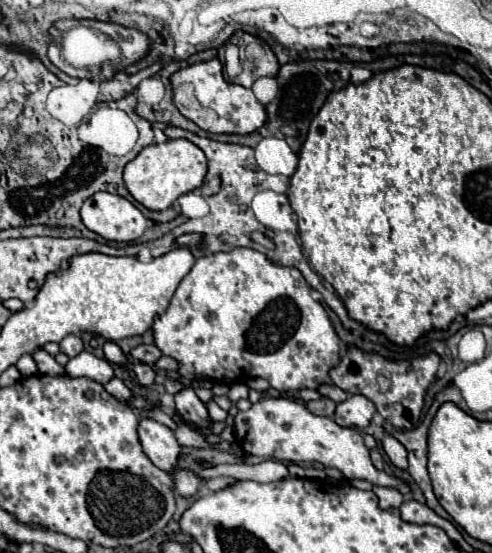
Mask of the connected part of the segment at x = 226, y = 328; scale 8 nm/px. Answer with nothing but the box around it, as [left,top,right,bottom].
[153,247,341,393]

